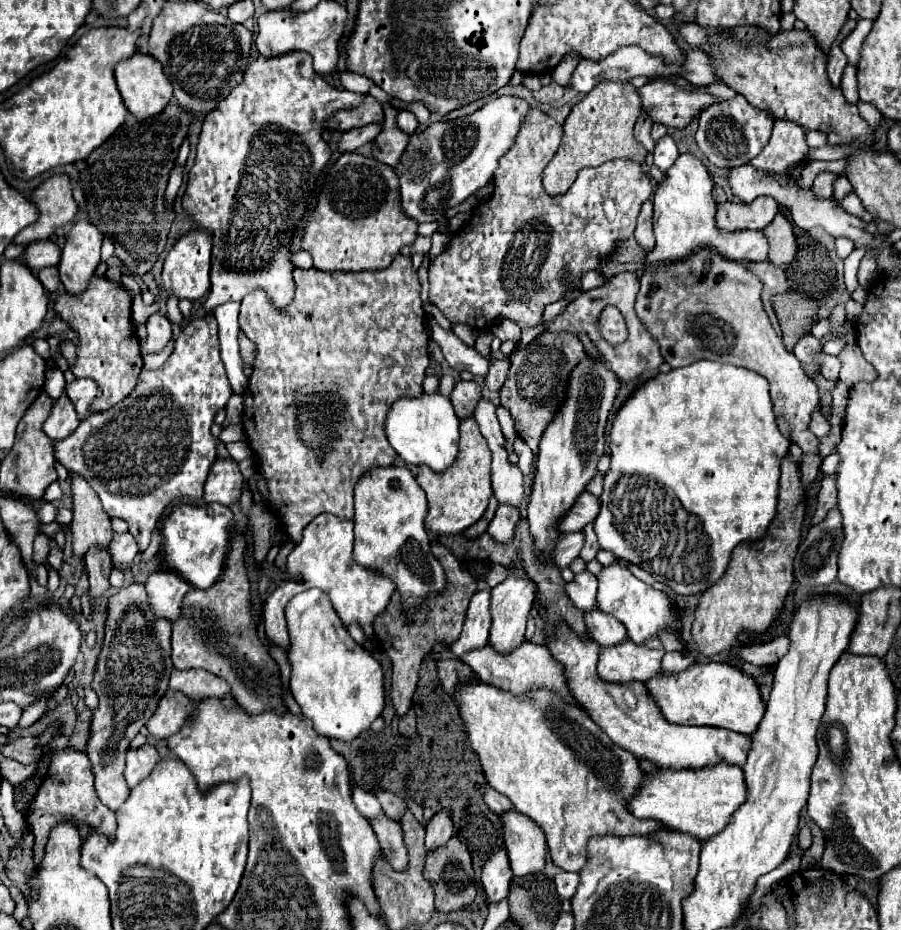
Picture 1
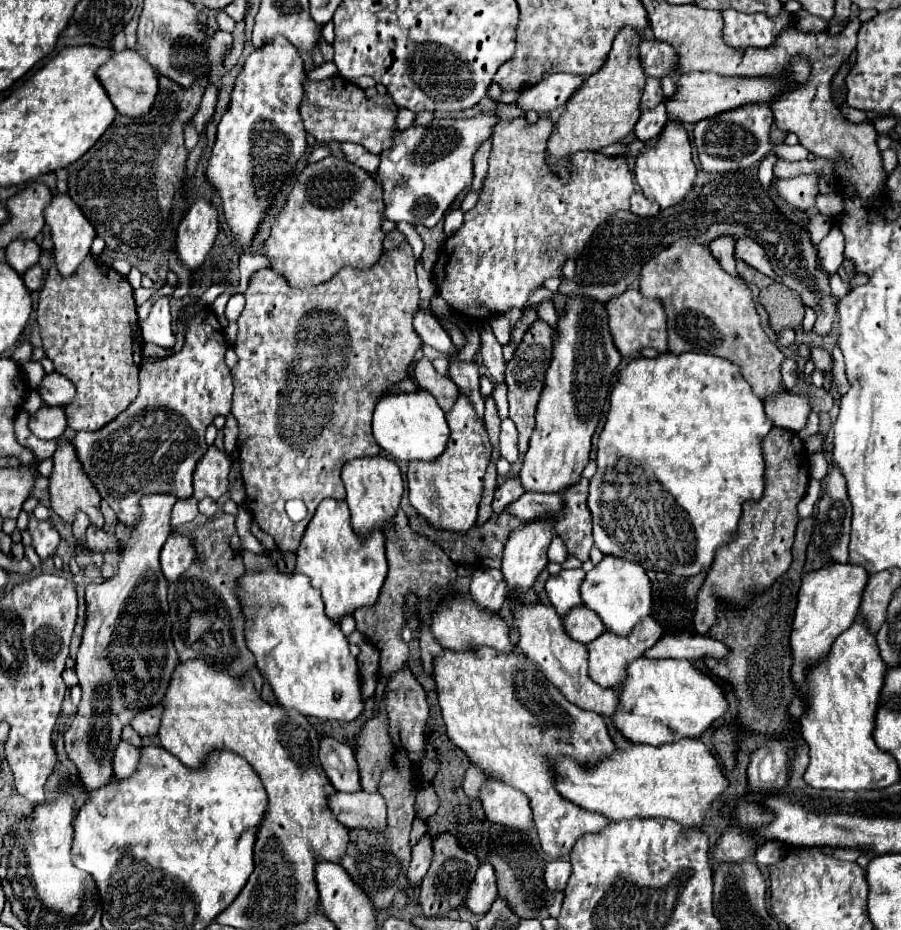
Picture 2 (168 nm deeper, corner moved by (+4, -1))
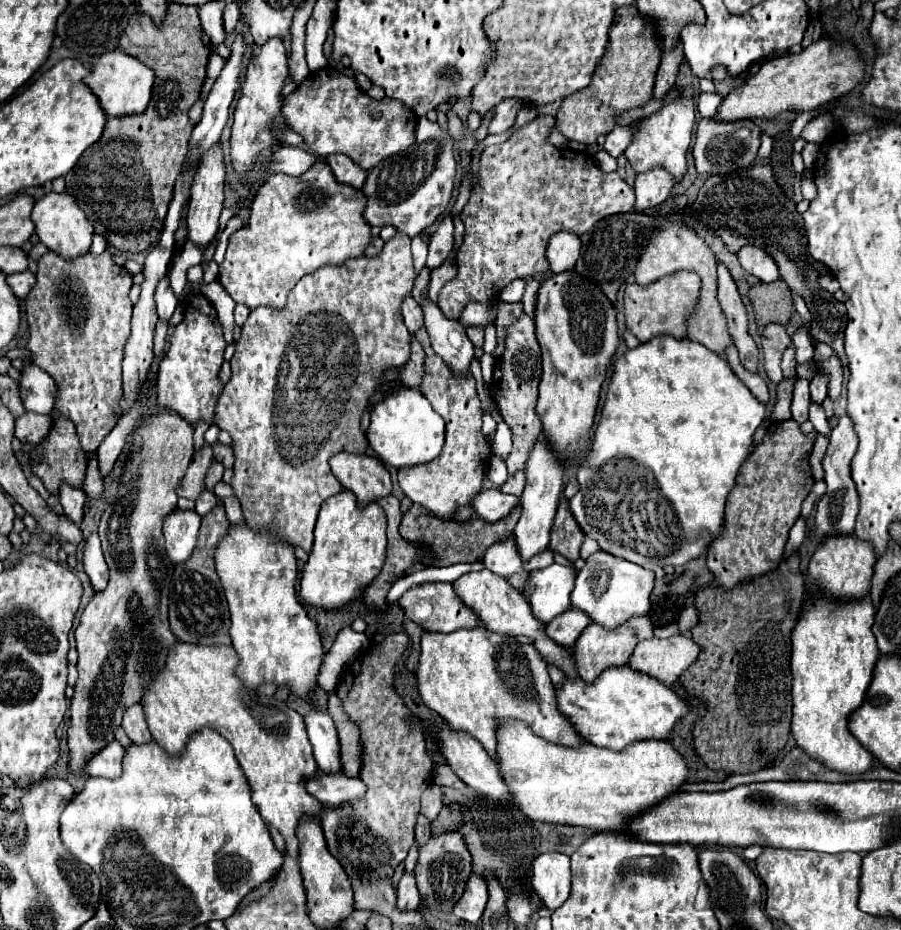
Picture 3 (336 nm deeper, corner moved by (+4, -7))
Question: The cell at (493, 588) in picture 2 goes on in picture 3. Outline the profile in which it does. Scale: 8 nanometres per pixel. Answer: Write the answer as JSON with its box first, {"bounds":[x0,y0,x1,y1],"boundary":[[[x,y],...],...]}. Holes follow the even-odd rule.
{"bounds":[484,537,530,579],"boundary":[[[510,537],[508,541],[502,543],[494,543],[486,555],[484,555],[484,569],[492,571],[494,575],[500,575],[504,579],[508,579],[510,575],[516,573],[530,573],[522,567],[518,551],[514,549],[514,539]]]}

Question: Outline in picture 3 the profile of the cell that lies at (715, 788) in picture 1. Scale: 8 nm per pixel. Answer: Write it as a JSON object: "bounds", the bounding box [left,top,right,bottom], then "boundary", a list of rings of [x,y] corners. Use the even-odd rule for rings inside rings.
{"bounds":[498,721,690,831],"boundary":[[[504,721],[498,727],[500,773],[524,815],[534,821],[578,825],[594,831],[618,829],[628,819],[682,791],[690,765],[668,741],[638,741],[622,751],[594,745],[568,749],[534,735],[522,721]]]}

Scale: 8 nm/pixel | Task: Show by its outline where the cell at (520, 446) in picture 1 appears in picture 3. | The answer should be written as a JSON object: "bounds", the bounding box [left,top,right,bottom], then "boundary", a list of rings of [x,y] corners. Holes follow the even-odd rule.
{"bounds":[492,421,512,459],"boundary":[[[502,421],[502,423],[498,423],[498,429],[496,429],[496,435],[492,441],[492,453],[500,459],[506,459],[510,455],[510,451],[512,451],[512,431]]]}

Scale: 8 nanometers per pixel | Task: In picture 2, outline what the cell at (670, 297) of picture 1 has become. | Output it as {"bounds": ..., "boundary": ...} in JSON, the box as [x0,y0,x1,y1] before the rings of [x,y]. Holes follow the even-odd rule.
{"bounds":[640,239,784,399],"boundary":[[[676,239],[672,245],[662,249],[658,257],[650,259],[642,267],[640,291],[644,297],[660,297],[664,301],[664,309],[668,317],[668,341],[670,341],[672,353],[698,351],[698,353],[710,353],[710,355],[728,359],[730,363],[740,367],[744,379],[750,383],[752,391],[758,397],[766,399],[770,395],[784,391],[780,383],[780,363],[784,355],[766,337],[760,325],[760,317],[754,309],[748,285],[740,277],[726,275],[726,271],[722,271],[718,261],[712,257],[708,245],[702,245],[696,239]]]}

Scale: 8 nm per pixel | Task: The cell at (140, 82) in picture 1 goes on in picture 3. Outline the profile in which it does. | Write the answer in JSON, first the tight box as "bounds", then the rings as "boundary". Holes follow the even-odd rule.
{"bounds":[84,49,154,117],"boundary":[[[116,49],[116,51],[110,51],[98,59],[98,63],[92,67],[92,71],[84,83],[100,99],[100,105],[108,117],[140,115],[142,111],[146,111],[146,105],[150,103],[150,93],[152,93],[152,85],[154,85],[154,71],[150,71],[138,59]]]}

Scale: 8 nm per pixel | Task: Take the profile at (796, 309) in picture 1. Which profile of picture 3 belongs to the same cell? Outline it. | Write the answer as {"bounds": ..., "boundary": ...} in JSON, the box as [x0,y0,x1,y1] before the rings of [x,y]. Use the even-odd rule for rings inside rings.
{"bounds":[748,279,794,327],"boundary":[[[782,279],[774,281],[770,285],[764,285],[764,283],[754,285],[748,291],[748,297],[754,307],[756,323],[760,327],[766,327],[770,323],[786,325],[794,313],[792,293]]]}

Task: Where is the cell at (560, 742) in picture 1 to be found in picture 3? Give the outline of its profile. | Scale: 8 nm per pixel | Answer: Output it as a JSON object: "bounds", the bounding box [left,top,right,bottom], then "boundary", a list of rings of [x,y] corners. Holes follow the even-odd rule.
{"bounds":[416,627,588,761],"boundary":[[[478,627],[458,629],[450,635],[424,633],[420,647],[420,667],[416,677],[424,703],[440,713],[448,727],[466,731],[478,739],[494,761],[498,761],[496,727],[502,719],[526,721],[538,737],[556,745],[572,749],[588,745],[568,717],[558,711],[556,689],[550,681],[548,667],[530,643],[520,645],[514,637],[496,635],[486,627]]]}

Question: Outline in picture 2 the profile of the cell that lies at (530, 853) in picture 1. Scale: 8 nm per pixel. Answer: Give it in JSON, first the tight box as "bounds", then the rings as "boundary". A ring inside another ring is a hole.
{"bounds":[480,775,534,831],"boundary":[[[492,775],[486,777],[486,785],[480,789],[480,801],[486,817],[496,825],[514,831],[526,831],[534,825],[528,797]]]}

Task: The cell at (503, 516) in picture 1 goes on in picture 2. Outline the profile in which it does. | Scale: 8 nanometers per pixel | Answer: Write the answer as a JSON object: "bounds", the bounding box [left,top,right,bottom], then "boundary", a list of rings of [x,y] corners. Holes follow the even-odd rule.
{"bounds":[492,475,524,513],"boundary":[[[518,475],[508,477],[508,479],[496,489],[496,495],[494,495],[494,501],[492,501],[494,513],[504,511],[504,507],[506,507],[510,501],[516,501],[522,493],[524,493],[524,489],[522,489],[520,477],[518,477]]]}

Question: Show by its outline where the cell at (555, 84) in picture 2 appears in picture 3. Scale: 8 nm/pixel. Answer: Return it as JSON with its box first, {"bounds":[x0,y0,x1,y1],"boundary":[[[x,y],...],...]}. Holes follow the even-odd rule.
{"bounds":[488,99,528,133],"boundary":[[[506,99],[506,101],[502,101],[496,107],[496,115],[490,121],[488,133],[504,133],[504,131],[508,131],[514,125],[514,121],[516,121],[516,113],[520,109],[524,109],[524,107],[528,107],[528,103],[518,103],[518,99]]]}

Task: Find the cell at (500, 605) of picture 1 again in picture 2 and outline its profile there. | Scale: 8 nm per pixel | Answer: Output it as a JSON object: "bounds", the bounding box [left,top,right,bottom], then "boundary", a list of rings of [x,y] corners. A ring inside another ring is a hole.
{"bounds":[502,517,554,597],"boundary":[[[548,517],[530,521],[530,523],[522,525],[520,529],[516,529],[514,533],[510,533],[510,537],[504,545],[504,559],[502,559],[502,573],[506,575],[506,581],[510,585],[510,597],[520,595],[522,589],[528,589],[534,585],[538,573],[548,563],[546,549],[550,545],[552,537],[554,537],[554,527],[552,527],[552,521]]]}

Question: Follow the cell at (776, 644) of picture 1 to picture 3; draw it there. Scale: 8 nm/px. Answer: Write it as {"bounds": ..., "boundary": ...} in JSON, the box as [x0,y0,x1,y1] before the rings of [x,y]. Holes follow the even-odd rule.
{"bounds":[628,635,698,686],"boundary":[[[672,635],[668,639],[654,637],[638,643],[628,665],[671,686],[686,669],[686,663],[694,663],[696,657],[698,645],[686,635]]]}

